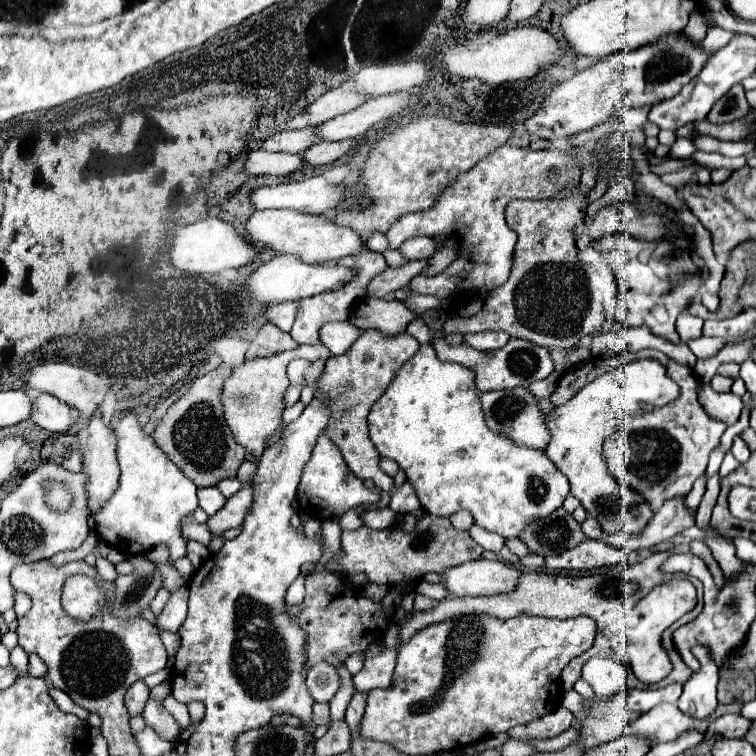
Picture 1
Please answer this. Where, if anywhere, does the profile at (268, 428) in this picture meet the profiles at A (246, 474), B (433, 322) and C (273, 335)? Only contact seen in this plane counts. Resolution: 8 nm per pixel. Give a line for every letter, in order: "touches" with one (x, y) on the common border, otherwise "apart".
A: touches (250, 460)
B: apart
C: touches (268, 356)

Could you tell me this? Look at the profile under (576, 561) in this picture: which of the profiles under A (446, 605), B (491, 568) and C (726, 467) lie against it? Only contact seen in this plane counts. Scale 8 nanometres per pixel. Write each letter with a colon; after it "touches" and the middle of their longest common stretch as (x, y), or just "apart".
A: touches (620, 564)
B: apart
C: apart

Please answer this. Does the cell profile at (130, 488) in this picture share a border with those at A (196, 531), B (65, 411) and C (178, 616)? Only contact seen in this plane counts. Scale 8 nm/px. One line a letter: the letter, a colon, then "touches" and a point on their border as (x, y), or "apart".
A: touches (180, 525)
B: apart
C: apart

